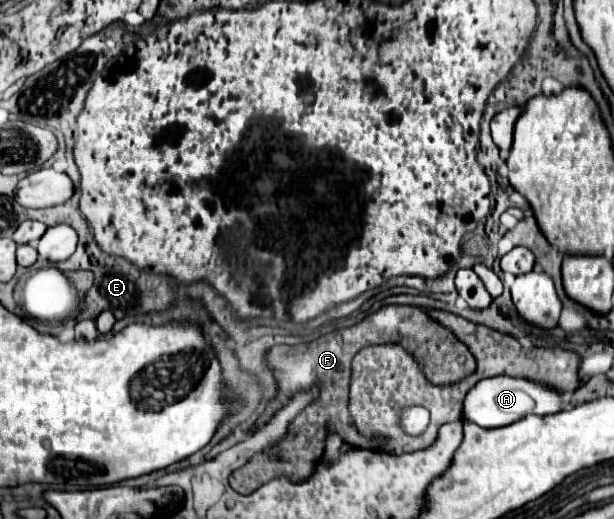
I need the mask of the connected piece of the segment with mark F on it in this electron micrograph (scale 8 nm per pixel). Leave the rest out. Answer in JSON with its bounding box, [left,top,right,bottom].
[230,306,476,496]

